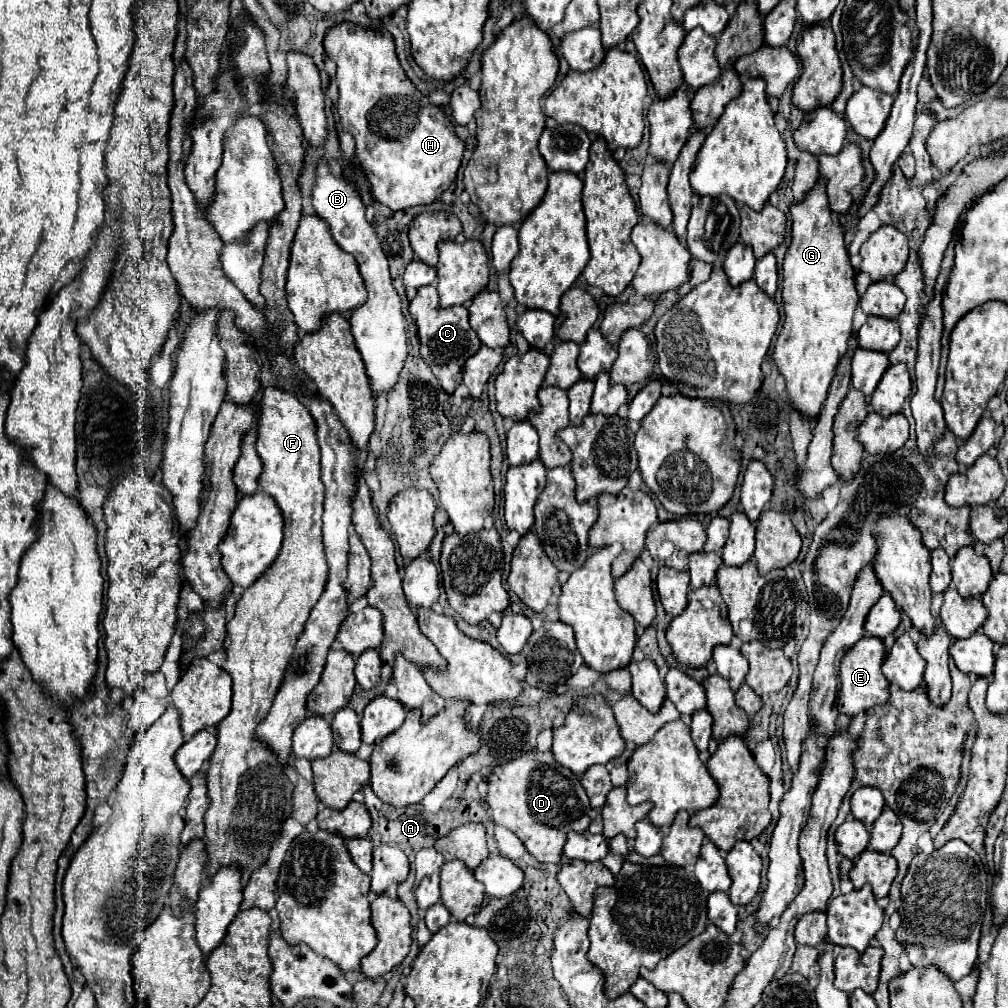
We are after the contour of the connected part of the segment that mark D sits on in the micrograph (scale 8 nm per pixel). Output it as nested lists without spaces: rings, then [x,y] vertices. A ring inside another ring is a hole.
[[[530,750],[504,766],[496,766],[488,776],[486,804],[492,810],[492,820],[512,830],[542,864],[558,864],[562,848],[570,860],[594,862],[606,856],[606,838],[602,834],[584,832],[590,824],[590,802],[580,778],[558,764],[550,750]],[[572,822],[574,832],[568,832],[572,830]]]

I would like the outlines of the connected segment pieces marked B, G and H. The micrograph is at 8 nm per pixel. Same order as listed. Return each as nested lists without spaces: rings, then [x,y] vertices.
[[[320,160],[316,168],[316,184],[312,188],[312,208],[314,208],[314,214],[320,216],[330,226],[330,234],[336,240],[336,244],[344,252],[352,254],[358,262],[358,270],[368,290],[368,300],[364,306],[356,308],[350,316],[352,336],[366,364],[366,372],[368,372],[374,396],[386,394],[396,384],[396,376],[400,374],[400,368],[408,356],[408,336],[404,330],[402,302],[392,286],[388,260],[382,252],[382,246],[378,242],[378,236],[372,224],[364,218],[366,208],[362,204],[356,182],[346,176],[336,176],[330,170],[326,160]]]
[[[822,180],[816,182],[800,204],[790,208],[790,216],[792,240],[782,262],[782,300],[786,320],[776,338],[772,358],[786,380],[792,408],[814,424],[822,412],[836,364],[848,348],[852,316],[860,298],[854,288],[854,270],[844,244],[844,230],[838,220],[832,220],[834,214],[828,208]]]
[[[342,22],[326,32],[324,50],[326,56],[338,66],[336,82],[340,98],[336,110],[342,130],[350,132],[356,140],[356,158],[372,184],[374,198],[392,212],[438,200],[456,178],[464,154],[464,142],[456,136],[448,116],[438,106],[432,106],[428,98],[424,98],[406,78],[396,58],[392,36],[386,30],[364,30],[352,22]]]

